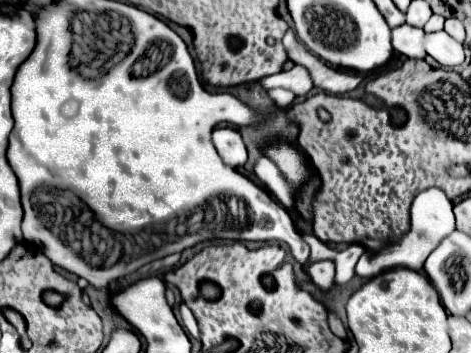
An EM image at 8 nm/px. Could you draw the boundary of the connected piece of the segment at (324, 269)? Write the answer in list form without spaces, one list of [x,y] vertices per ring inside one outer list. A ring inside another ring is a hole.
[[[321,261],[315,263],[313,267],[309,267],[307,275],[311,277],[311,281],[321,287],[321,289],[329,289],[333,285],[333,277],[335,277],[335,263],[333,261]]]

